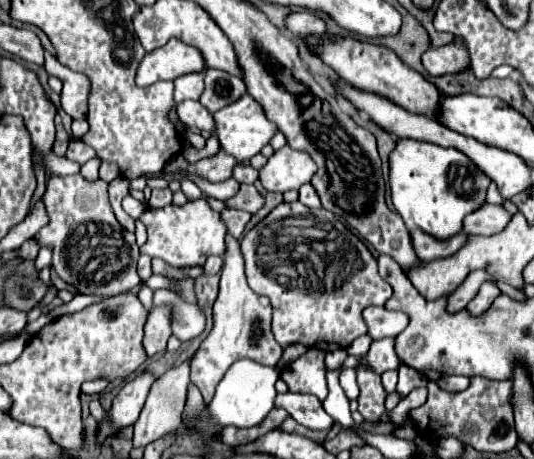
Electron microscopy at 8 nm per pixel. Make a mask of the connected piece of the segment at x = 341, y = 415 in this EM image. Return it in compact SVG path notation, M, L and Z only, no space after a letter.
M327 371L327 383L329 383L329 395L323 401L325 411L331 415L333 421L341 423L343 427L355 425L351 419L351 411L349 411L349 399L337 381L337 373Z

